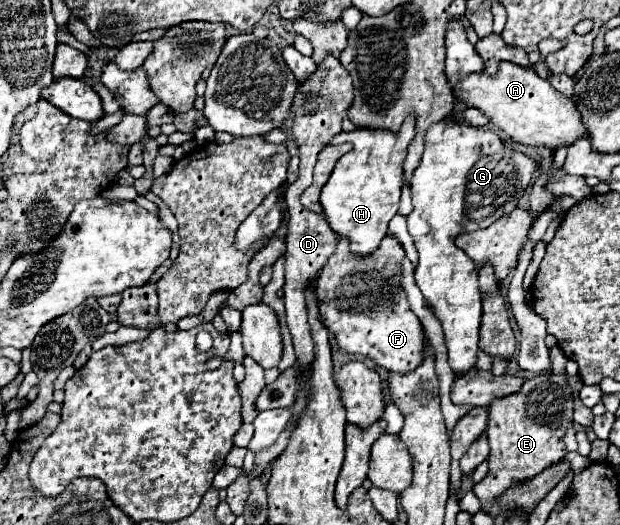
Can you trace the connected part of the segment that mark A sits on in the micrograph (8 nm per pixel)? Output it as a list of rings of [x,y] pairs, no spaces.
[[[501,63],[495,77],[487,73],[475,73],[465,77],[455,87],[455,97],[465,101],[469,107],[483,111],[491,123],[505,131],[513,141],[523,145],[537,145],[557,151],[563,145],[573,145],[575,141],[587,137],[587,129],[581,121],[577,105],[555,91],[547,79],[541,79],[533,69],[525,69],[513,63]]]

